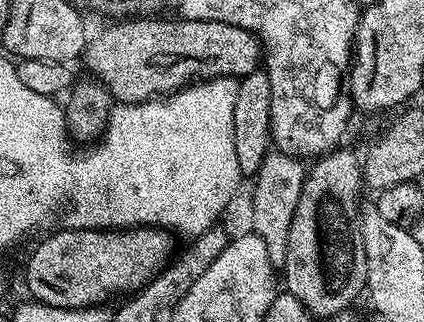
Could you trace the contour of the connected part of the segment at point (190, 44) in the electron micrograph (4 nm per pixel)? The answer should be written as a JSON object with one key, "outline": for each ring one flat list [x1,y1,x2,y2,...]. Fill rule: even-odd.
{"outline":[[148,16,148,17,129,17,126,20,116,21,108,30,103,30,99,35,92,37,88,41,87,49,83,51,82,61,87,61,87,66,92,75,99,79,99,83,111,93,112,99,116,103,120,102,149,102,160,96,174,94,175,91,190,86,192,82,201,82,209,78,233,78,240,79,246,74,252,74,253,71,260,69,261,63,264,61,263,43,259,37,253,32,249,32,245,28,237,28,233,24,225,24,224,22,214,22,213,20,189,20,188,18,180,18,172,16]]}

